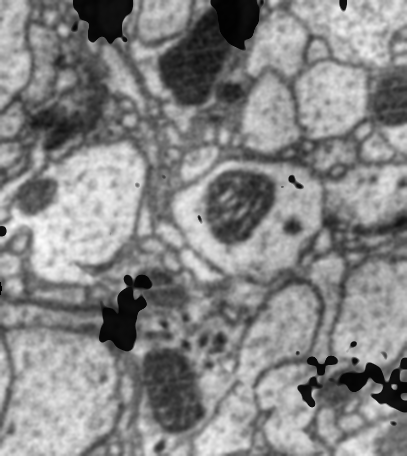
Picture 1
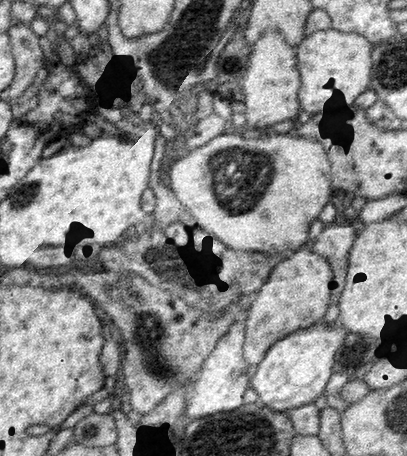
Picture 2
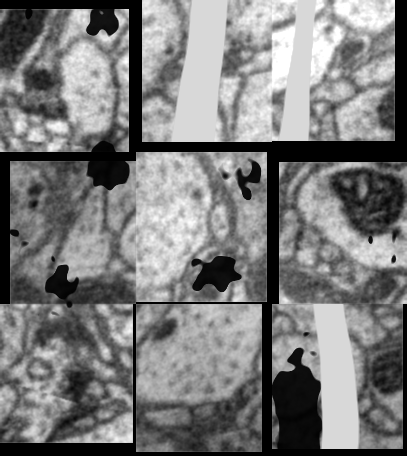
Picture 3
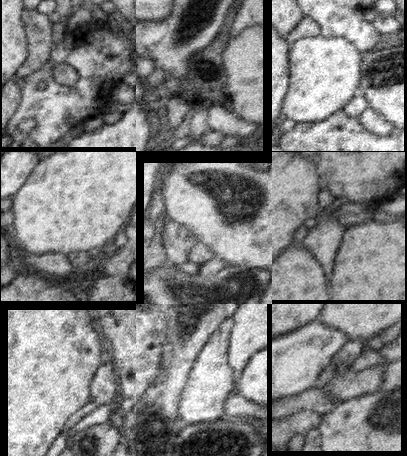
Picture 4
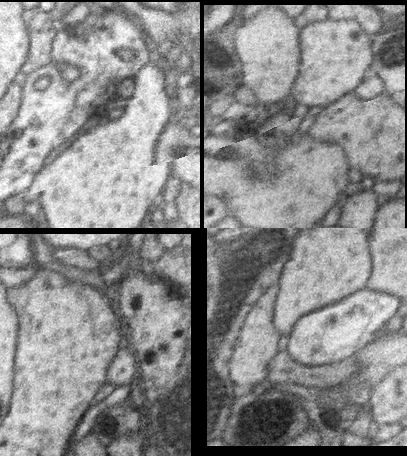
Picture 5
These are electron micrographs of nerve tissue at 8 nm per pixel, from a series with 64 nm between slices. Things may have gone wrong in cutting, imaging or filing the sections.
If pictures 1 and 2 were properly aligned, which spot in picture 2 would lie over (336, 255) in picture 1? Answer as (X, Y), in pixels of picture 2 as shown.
(342, 226)

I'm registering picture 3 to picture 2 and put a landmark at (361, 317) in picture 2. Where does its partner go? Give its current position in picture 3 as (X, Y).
(354, 15)

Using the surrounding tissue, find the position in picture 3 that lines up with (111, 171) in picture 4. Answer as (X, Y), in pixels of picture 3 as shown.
(233, 323)

